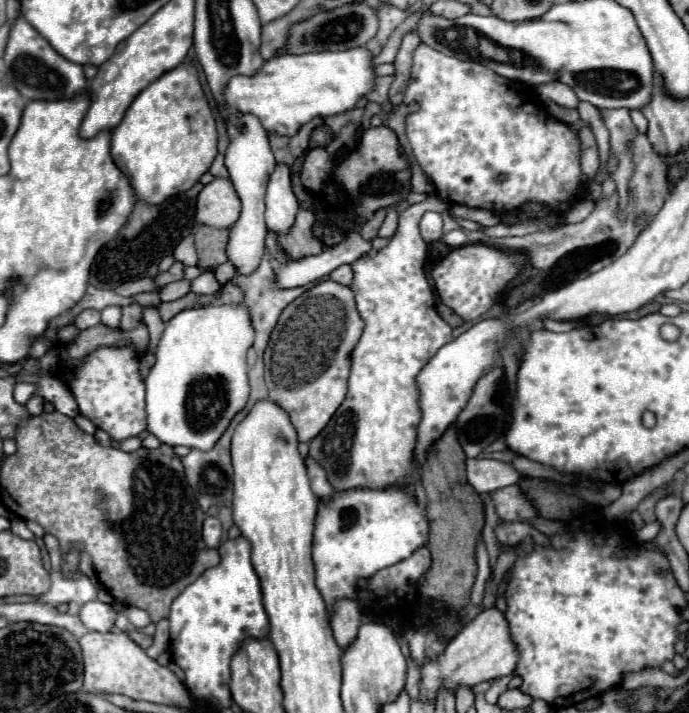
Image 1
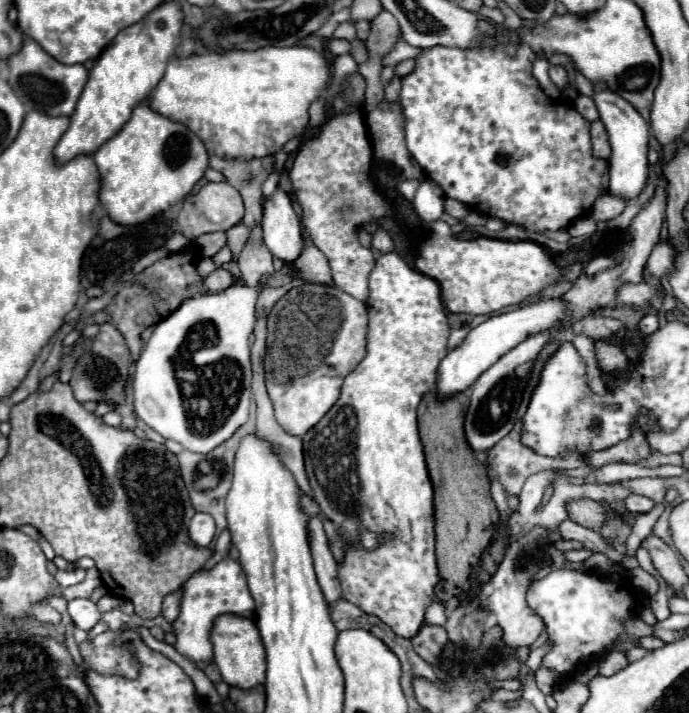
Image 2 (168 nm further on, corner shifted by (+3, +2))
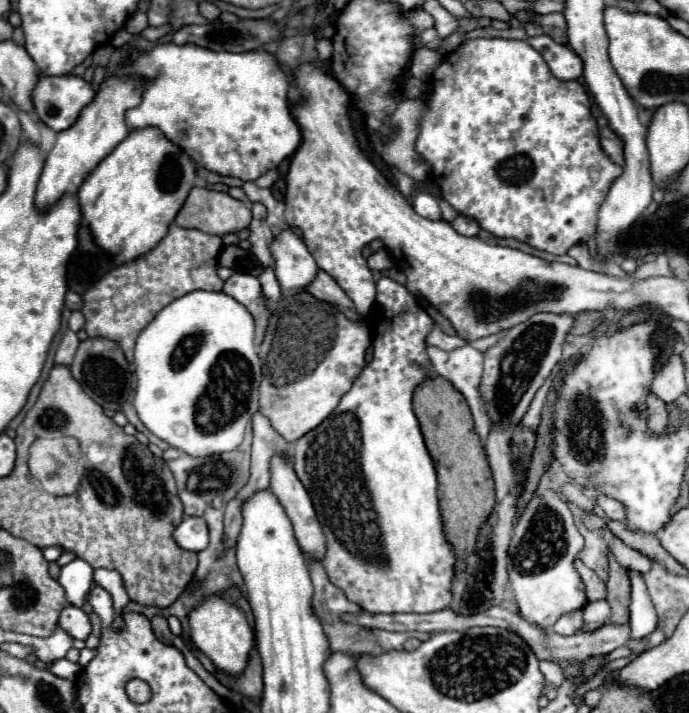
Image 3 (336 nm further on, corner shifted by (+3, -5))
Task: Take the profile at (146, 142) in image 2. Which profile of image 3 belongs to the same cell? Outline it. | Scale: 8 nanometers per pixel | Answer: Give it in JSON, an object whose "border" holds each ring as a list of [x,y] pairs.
{"border":[[[140,129],[130,131],[130,135],[86,177],[78,191],[78,203],[94,243],[100,249],[106,249],[106,253],[114,257],[114,267],[118,267],[126,261],[134,261],[134,257],[140,257],[158,245],[158,241],[168,233],[168,225],[174,221],[190,189],[194,187],[194,181],[196,165],[180,147],[164,139],[158,129]]]}

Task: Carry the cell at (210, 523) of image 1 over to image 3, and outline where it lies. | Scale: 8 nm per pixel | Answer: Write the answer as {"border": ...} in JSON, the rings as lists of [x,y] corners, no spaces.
{"border":[[[184,517],[172,537],[182,549],[198,553],[208,547],[208,525],[200,517]]]}

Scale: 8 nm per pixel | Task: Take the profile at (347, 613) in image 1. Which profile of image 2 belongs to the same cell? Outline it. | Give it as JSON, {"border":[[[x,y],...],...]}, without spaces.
{"border":[[[302,494],[302,508],[310,516],[308,534],[310,534],[310,550],[312,550],[312,558],[314,558],[318,584],[320,584],[328,604],[338,602],[338,598],[344,598],[342,596],[342,586],[338,586],[338,564],[336,564],[336,560],[330,552],[328,538],[326,538],[324,528],[322,528],[320,508],[314,500],[310,500],[304,494]]]}

